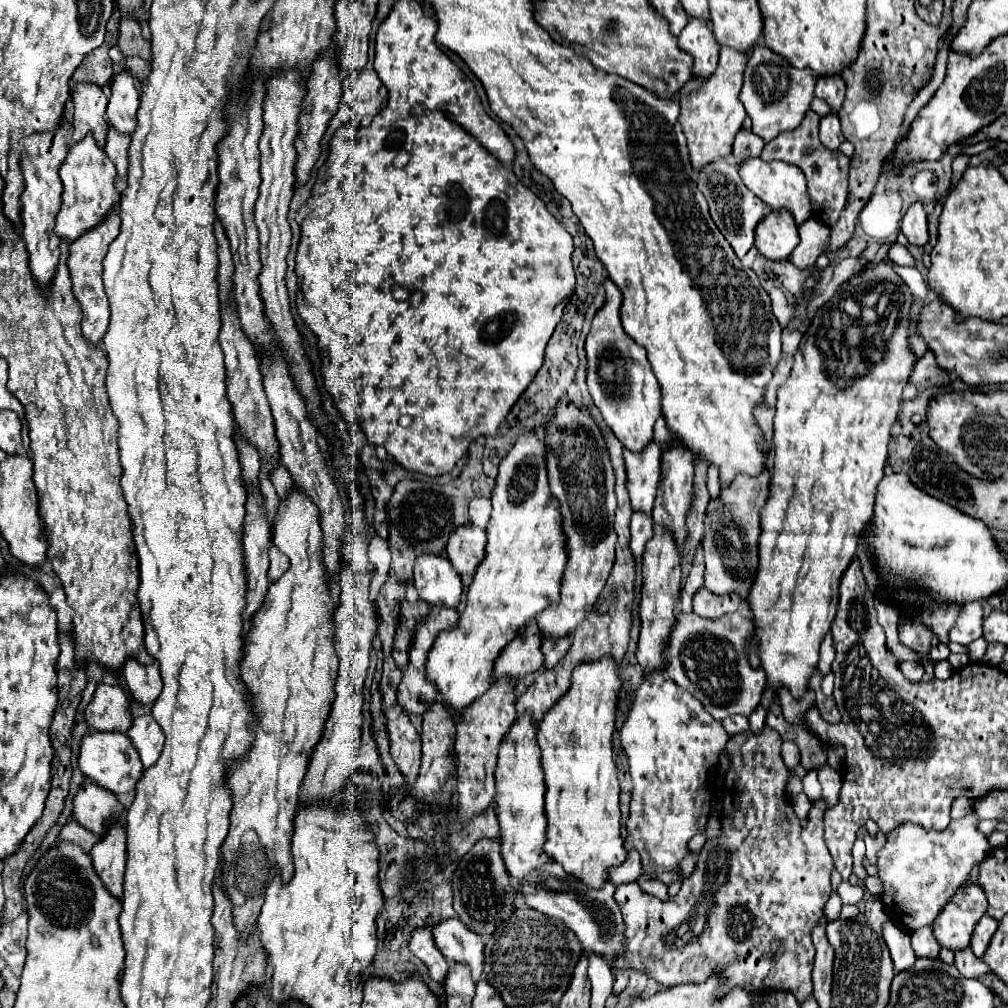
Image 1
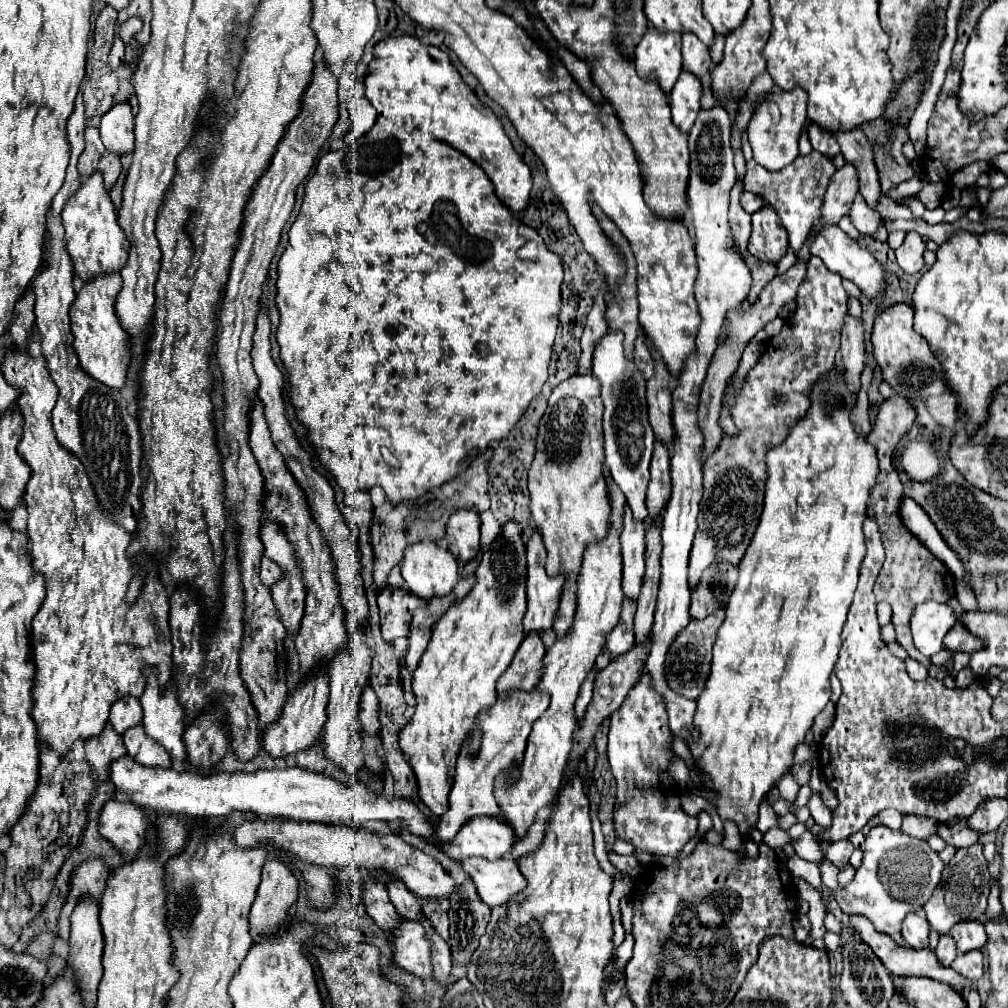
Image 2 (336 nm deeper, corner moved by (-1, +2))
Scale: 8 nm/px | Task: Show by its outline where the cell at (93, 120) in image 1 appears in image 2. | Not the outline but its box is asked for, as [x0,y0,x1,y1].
[78,126,122,190]

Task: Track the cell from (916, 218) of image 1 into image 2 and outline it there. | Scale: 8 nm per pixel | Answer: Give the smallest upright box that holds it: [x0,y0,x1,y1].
[896,232,926,274]

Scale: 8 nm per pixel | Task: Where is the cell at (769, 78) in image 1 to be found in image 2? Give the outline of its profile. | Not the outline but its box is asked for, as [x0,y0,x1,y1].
[748,86,806,172]

